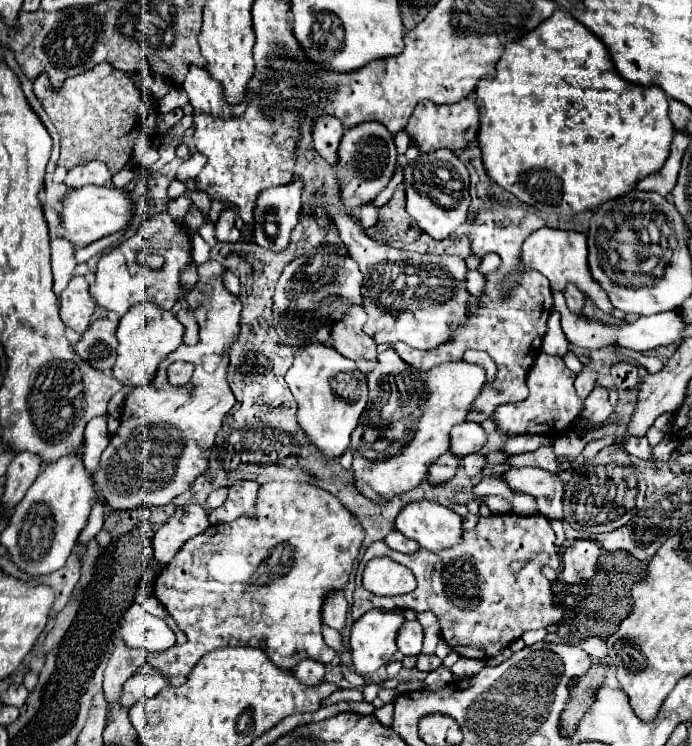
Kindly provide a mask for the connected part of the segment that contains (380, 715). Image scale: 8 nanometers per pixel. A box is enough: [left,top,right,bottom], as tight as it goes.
[375,703,393,725]

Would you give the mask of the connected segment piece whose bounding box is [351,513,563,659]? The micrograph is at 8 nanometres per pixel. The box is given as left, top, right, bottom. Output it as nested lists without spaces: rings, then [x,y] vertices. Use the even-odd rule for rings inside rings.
[[[501,513],[501,515],[489,515],[479,517],[479,523],[473,531],[465,531],[465,541],[457,547],[451,547],[449,551],[439,551],[437,555],[419,549],[413,555],[397,553],[385,545],[385,541],[375,541],[367,547],[363,559],[359,561],[357,569],[357,589],[353,593],[353,605],[351,605],[351,617],[359,619],[369,609],[413,609],[413,611],[433,611],[441,623],[441,637],[463,657],[469,659],[491,659],[499,651],[503,651],[511,641],[519,639],[529,629],[541,629],[553,623],[559,623],[563,617],[563,609],[553,605],[553,593],[551,583],[541,575],[541,565],[559,567],[561,555],[555,547],[555,533],[549,525],[549,519],[545,515],[531,515],[531,517],[519,517],[513,513]],[[373,557],[391,557],[393,561],[399,561],[401,565],[409,567],[417,579],[417,589],[407,595],[393,595],[393,597],[381,597],[373,595],[371,591],[365,591],[361,585],[361,571],[363,565]],[[513,561],[521,561],[523,569],[519,573],[511,573],[509,565]]]

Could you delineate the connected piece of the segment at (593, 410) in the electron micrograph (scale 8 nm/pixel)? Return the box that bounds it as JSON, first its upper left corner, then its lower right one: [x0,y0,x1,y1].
[581,387,613,425]

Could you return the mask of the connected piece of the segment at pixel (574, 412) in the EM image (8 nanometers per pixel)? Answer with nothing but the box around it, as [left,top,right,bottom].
[491,353,583,435]

